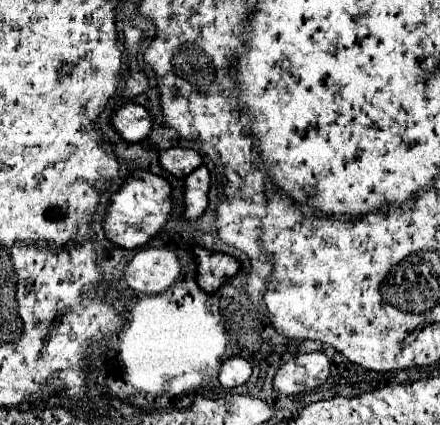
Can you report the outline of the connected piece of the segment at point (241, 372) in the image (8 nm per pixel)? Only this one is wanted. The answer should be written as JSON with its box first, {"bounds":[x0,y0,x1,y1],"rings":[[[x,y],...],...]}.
{"bounds":[219,356,251,388],"rings":[[[233,356],[223,362],[219,372],[219,382],[223,388],[235,388],[245,384],[249,376],[251,376],[251,364],[241,356]]]}

